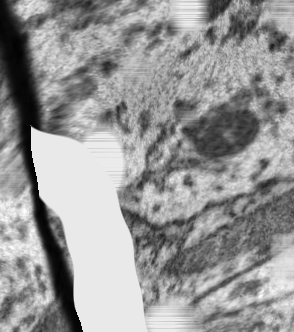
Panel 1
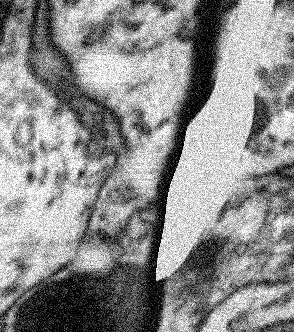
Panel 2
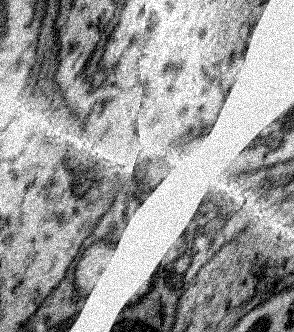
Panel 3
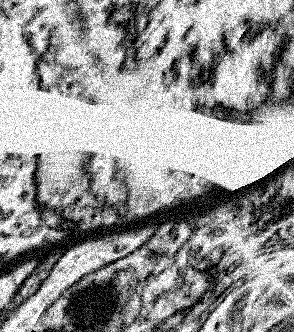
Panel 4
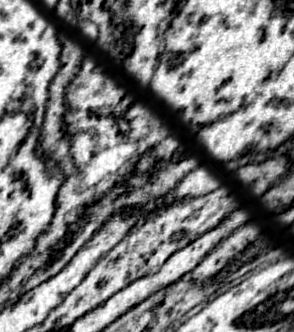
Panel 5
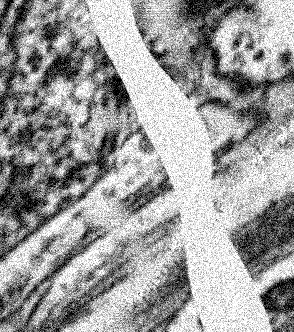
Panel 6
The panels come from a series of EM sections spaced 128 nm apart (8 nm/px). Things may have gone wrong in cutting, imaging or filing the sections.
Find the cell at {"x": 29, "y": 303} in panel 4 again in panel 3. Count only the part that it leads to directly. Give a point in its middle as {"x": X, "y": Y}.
{"x": 100, "y": 265}

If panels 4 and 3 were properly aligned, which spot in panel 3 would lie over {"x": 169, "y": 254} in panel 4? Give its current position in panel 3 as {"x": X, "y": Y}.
{"x": 194, "y": 268}

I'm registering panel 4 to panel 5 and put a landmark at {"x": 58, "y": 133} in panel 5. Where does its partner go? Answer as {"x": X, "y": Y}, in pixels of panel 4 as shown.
{"x": 37, "y": 223}

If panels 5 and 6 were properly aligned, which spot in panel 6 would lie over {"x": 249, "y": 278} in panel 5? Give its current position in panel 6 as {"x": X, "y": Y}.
{"x": 272, "y": 259}

